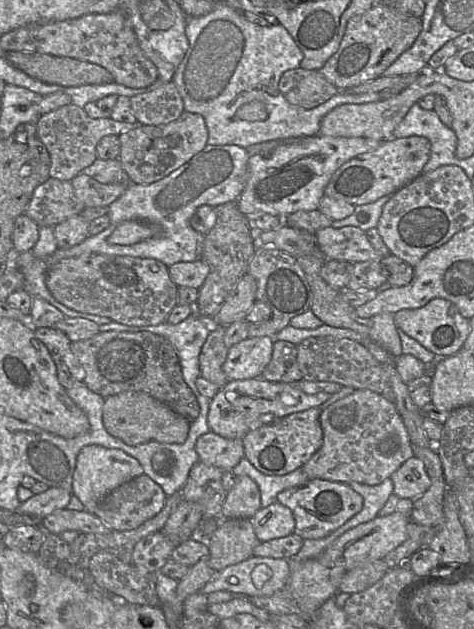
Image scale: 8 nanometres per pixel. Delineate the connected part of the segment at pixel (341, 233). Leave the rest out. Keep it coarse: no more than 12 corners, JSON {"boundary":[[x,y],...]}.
{"boundary":[[356,226],[314,236],[326,259],[355,263],[384,257]]}

